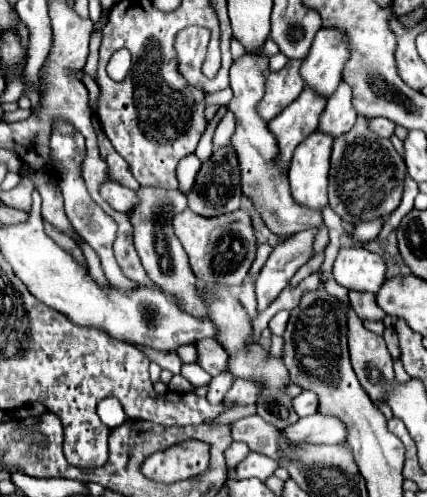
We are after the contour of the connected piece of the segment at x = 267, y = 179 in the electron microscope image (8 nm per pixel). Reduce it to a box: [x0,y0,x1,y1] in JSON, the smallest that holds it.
[228,50,322,234]

